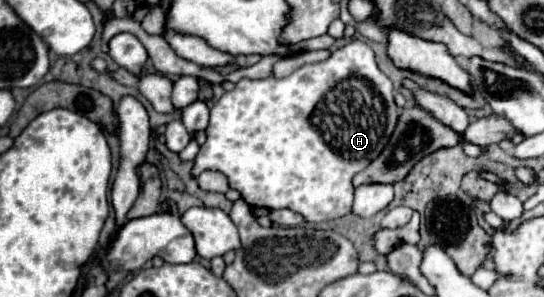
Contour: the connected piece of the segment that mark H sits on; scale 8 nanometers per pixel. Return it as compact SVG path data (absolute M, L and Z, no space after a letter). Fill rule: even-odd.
M352 40L350 44L338 48L332 52L332 56L324 62L316 62L316 64L304 64L302 68L298 68L296 72L292 72L286 78L264 78L264 80L240 80L236 84L234 90L226 92L210 110L210 124L206 128L206 142L200 146L200 152L194 160L194 168L192 168L192 178L198 178L204 170L218 170L222 174L226 174L230 188L236 188L242 198L256 208L290 208L298 214L304 216L306 222L326 222L326 220L334 220L340 216L346 216L352 211L355 188L352 184L354 174L362 172L380 152L382 148L388 144L392 132L394 132L394 124L398 124L398 108L394 104L394 88L390 78L380 72L380 68L376 66L374 60L374 52L368 44L360 42L360 40Z

